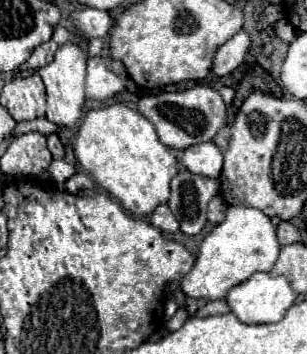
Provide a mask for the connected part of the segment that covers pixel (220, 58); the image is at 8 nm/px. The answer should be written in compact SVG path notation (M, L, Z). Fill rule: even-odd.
M239 31L237 35L233 35L227 43L223 43L217 49L217 53L213 57L211 73L217 77L223 77L223 75L229 75L231 71L235 71L243 63L245 55L249 51L249 45L251 45L251 39L245 31Z

